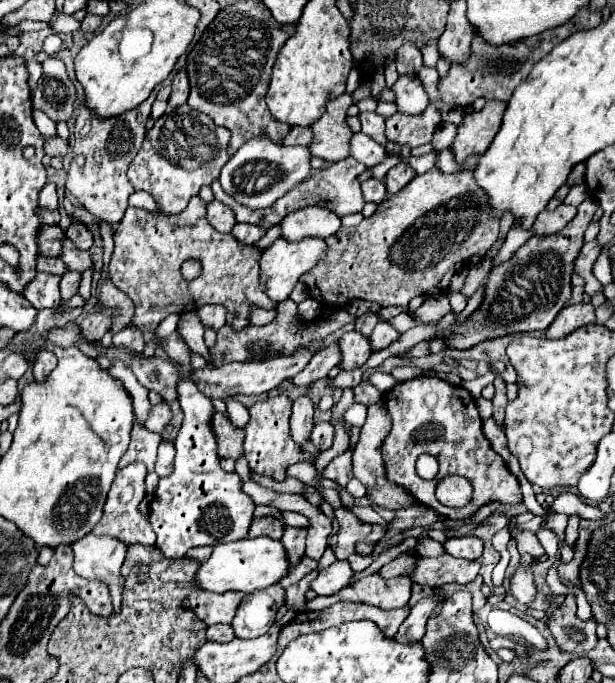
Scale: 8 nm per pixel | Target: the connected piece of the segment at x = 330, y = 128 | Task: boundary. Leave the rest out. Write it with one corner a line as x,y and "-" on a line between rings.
350,94
326,102
326,112
310,126
314,134
308,146
310,154
330,164
348,156
348,138
352,138
352,130
346,124
346,110
352,104
354,100

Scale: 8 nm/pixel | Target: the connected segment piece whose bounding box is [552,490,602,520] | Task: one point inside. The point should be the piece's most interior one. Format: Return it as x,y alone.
568,504

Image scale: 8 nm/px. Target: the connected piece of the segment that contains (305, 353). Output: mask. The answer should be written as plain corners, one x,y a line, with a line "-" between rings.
300,348
296,350
296,354
284,356
284,358
270,358
270,360
262,360
262,362
232,362
230,366
220,366
220,368
210,368
206,366
204,370
194,370
192,380
196,382
198,390
212,398
228,398
228,396
258,396
264,394
272,388
276,388
280,382
294,378
298,372
302,372
306,368
306,364
312,360
314,352
310,348

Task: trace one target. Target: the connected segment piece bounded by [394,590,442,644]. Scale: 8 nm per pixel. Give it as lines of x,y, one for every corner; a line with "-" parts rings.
432,590
432,596
422,598
408,614
408,618
402,622
400,630
396,632
394,640
400,644
412,644
412,642
420,642
424,636
424,626
426,620
430,618
432,610
442,602
442,598
436,598
438,590

